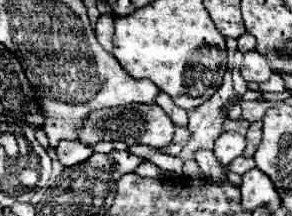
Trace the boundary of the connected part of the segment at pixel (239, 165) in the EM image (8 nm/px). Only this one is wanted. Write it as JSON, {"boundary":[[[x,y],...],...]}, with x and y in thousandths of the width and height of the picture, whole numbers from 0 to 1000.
{"boundary":[[[808,727],[808,736],[781,764],[781,782],[801,792],[801,801],[815,801],[815,810],[836,810],[836,801],[856,792],[863,773],[870,773],[870,736],[842,736],[842,727]]]}

